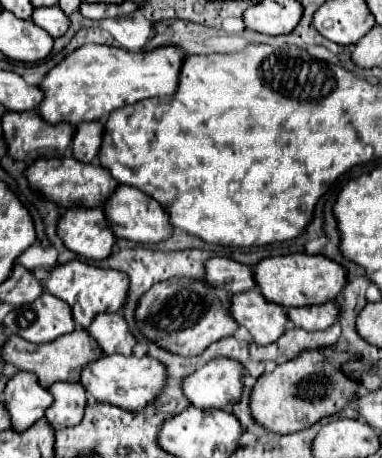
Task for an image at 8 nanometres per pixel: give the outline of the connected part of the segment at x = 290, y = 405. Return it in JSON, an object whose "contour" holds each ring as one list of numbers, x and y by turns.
{"contour":[[306,349,298,357,276,365,274,371,264,373,254,385,254,391,250,395,250,409,254,419,270,431,286,435,312,427,320,419,344,411,362,385,356,379,348,377,342,367,348,361,360,359,360,355,350,355,342,351,324,355,322,349]]}

